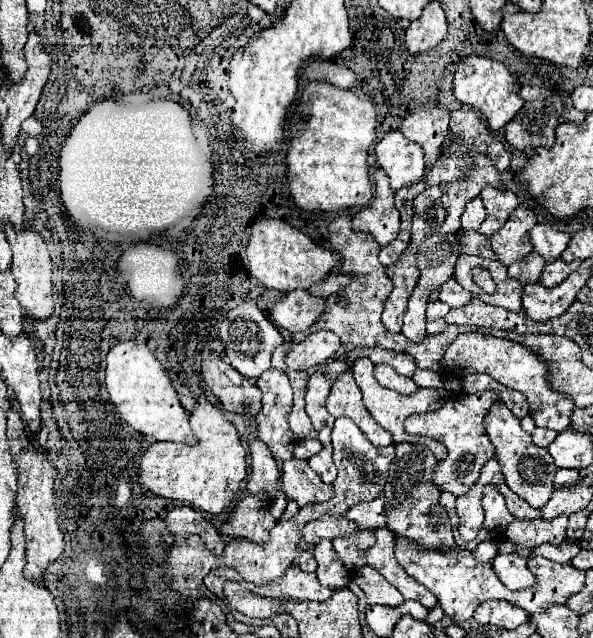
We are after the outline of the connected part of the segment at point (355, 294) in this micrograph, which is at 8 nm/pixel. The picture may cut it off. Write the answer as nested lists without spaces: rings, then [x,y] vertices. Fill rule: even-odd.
[[[340,216],[336,218],[330,226],[328,226],[328,232],[330,232],[330,242],[334,246],[334,250],[344,256],[342,260],[342,266],[344,268],[350,268],[348,272],[354,274],[354,280],[342,290],[342,292],[336,292],[334,296],[330,296],[326,300],[326,312],[320,316],[320,320],[310,326],[304,334],[296,336],[294,342],[300,342],[306,338],[306,334],[314,334],[318,330],[330,330],[334,334],[340,336],[342,340],[342,348],[336,352],[336,356],[342,356],[358,346],[381,346],[386,350],[393,350],[397,353],[410,354],[418,368],[426,368],[426,370],[434,370],[438,374],[444,374],[444,364],[442,364],[442,358],[444,358],[444,352],[446,352],[446,346],[450,342],[456,340],[458,334],[462,332],[470,332],[470,326],[448,326],[448,330],[444,330],[442,334],[438,336],[426,336],[420,344],[414,344],[410,340],[406,340],[406,337],[402,333],[392,334],[384,328],[384,324],[380,322],[380,314],[384,310],[384,302],[386,298],[390,296],[392,292],[392,280],[390,276],[384,272],[386,266],[380,264],[378,260],[378,252],[380,252],[380,246],[378,242],[370,236],[370,234],[360,234],[360,232],[354,232],[350,228],[350,216]]]

